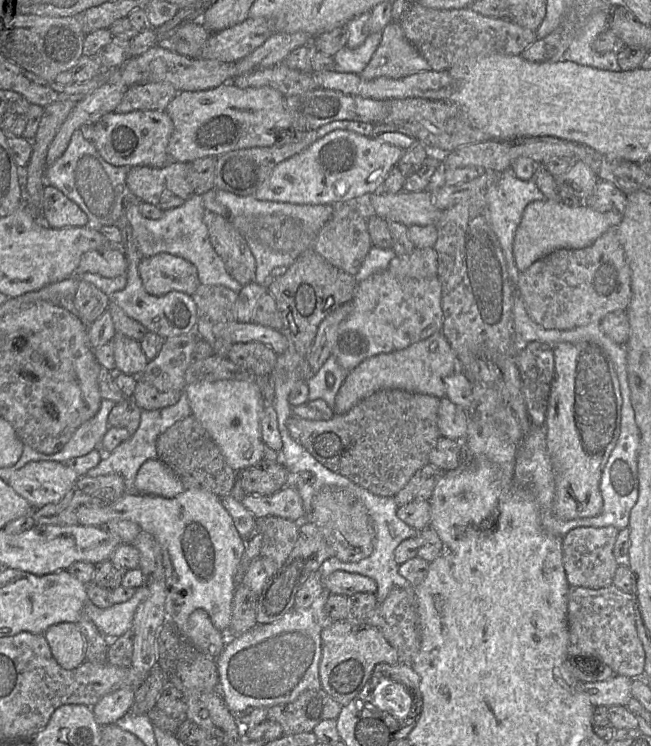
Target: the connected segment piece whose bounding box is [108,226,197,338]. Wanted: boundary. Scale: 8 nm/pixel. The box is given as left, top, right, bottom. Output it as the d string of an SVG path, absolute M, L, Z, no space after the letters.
M126 226L121 230L127 232L127 240L122 240L121 243L111 243L110 247L116 247L125 255L128 262L127 282L124 289L108 296L109 300L115 302L130 318L141 323L148 331L157 333L163 338L194 332L197 323L197 307L192 296L179 291L171 291L161 296L149 294L138 272L139 262L144 257L141 256L133 238L132 228Z

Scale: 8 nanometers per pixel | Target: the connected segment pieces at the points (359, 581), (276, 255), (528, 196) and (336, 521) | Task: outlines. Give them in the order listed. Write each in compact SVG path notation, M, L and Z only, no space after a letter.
M337 570L324 578L323 585L331 594L349 597L359 592L376 594L377 591L377 584L372 578L343 570Z
M246 238L246 241L256 261L254 282L266 287L269 277L283 275L299 256L273 250L251 238Z
M510 169L499 172L495 181L489 186L486 192L486 201L490 215L490 226L502 247L510 279L512 281L513 288L515 286L516 290L518 290L517 282L520 272L517 269L512 253L515 232L522 219L525 207L531 202L542 201L545 199L546 197L539 190L535 181L520 180L514 176Z
M323 486L313 497L310 513L304 520L315 524L333 549L333 557L343 562L359 562L373 552L375 530L367 509L349 491L338 486Z

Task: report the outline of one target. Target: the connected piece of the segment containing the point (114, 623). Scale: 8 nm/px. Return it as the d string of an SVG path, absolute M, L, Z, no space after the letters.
M143 585L137 588L135 594L126 602L102 609L87 601L83 611L95 623L100 632L111 641L132 628L136 609L148 595L149 590L146 585Z

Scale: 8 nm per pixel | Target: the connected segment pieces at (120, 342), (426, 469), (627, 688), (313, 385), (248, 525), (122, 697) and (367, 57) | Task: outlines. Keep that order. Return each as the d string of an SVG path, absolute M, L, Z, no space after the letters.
M115 333L112 340L116 372L132 375L141 374L149 360L146 358L139 341L120 333Z
M427 464L419 469L394 496L398 507L416 500L428 500L445 471Z
M614 675L600 682L581 682L580 686L594 707L610 707L626 706L632 698L631 683L632 679L629 677Z
M331 355L319 371L307 381L308 400L322 399L331 411L334 410L336 395L349 372L338 364L335 356Z
M236 478L231 495L219 497L222 505L231 515L239 535L246 542L247 546L247 541L255 530L256 518L254 514L241 503L246 495L247 494L243 490L240 480Z
M121 688L102 697L92 707L97 723L100 726L114 724L131 710L134 702L135 690Z
M382 32L370 33L364 43L355 49L347 45L334 56L334 70L340 73L360 74L371 60L382 39Z

